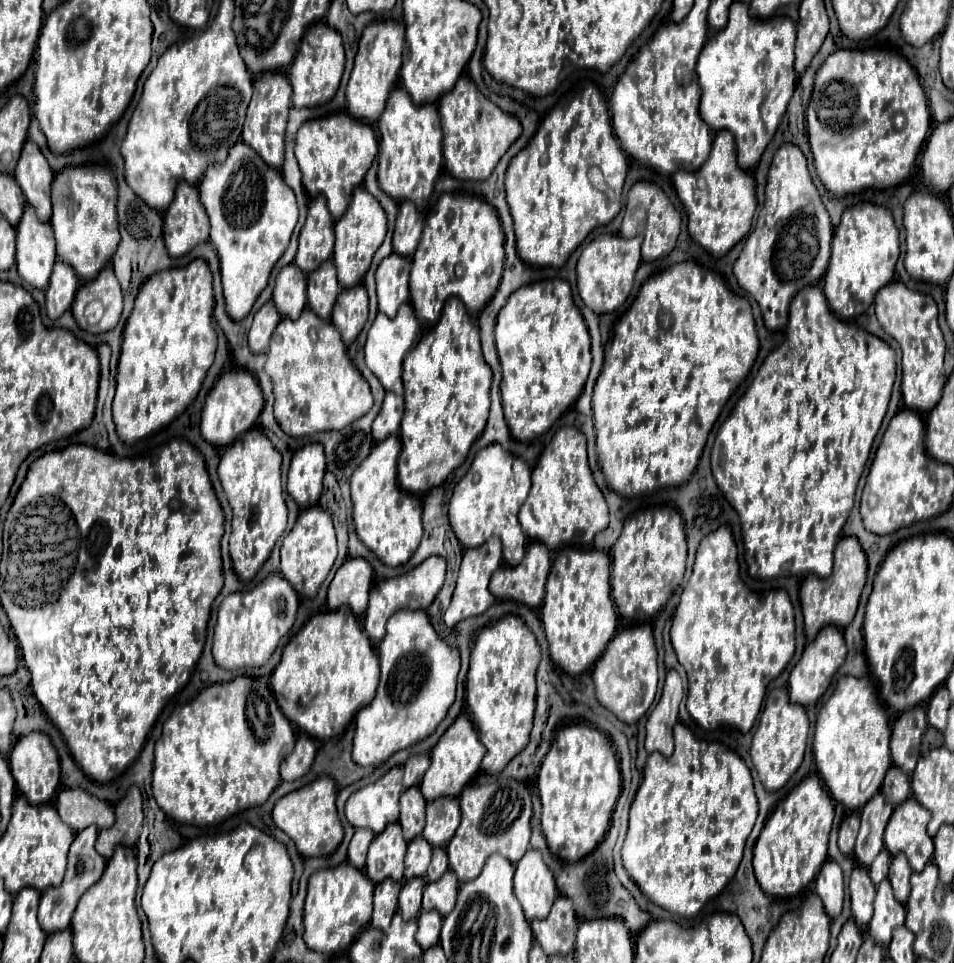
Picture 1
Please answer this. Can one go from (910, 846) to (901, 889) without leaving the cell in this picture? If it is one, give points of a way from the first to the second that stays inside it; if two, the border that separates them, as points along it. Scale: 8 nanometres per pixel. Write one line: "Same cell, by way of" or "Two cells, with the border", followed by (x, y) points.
Two cells, with the border (892, 857), (898, 856), (900, 853), (903, 853), (907, 857), (912, 872)

